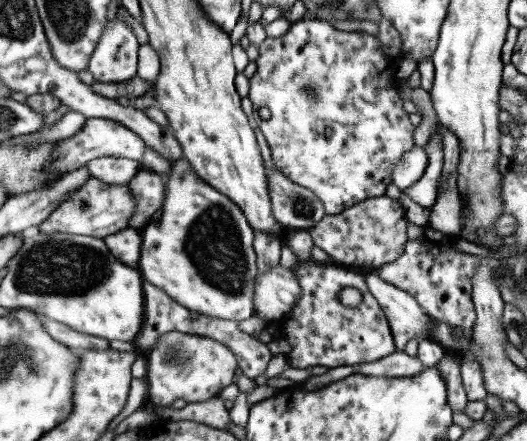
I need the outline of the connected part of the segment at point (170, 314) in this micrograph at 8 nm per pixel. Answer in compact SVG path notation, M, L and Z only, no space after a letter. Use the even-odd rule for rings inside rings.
M145 280L142 281L142 290L144 299L142 325L140 332L133 341L138 353L148 352L161 334L176 331L211 338L227 346L233 355L235 355L237 366L241 368L241 373L247 379L254 380L265 371L267 363L272 358L272 354L266 348L266 344L262 344L251 335L240 332L237 327L237 321L215 319L211 316L204 316L203 314L197 314L191 310L187 310L187 308L176 304L163 290L158 289Z

